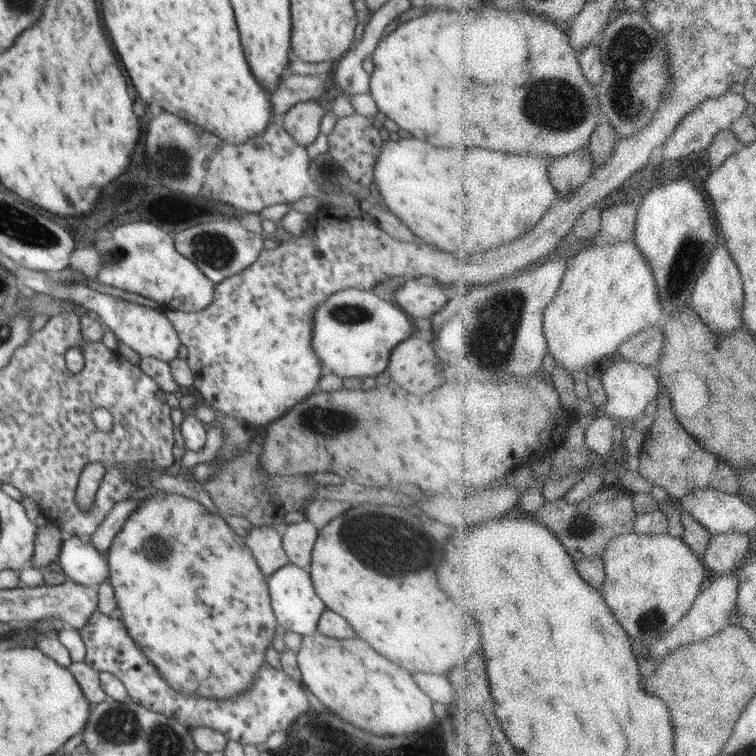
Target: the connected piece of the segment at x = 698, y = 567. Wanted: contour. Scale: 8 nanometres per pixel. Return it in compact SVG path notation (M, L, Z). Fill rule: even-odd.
M634 531L617 536L605 552L604 562L608 576L603 593L608 604L630 636L644 640L667 636L678 627L713 577L691 545L669 533L640 536Z

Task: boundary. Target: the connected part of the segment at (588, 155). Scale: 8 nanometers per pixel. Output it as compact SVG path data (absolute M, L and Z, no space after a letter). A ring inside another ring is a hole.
M590 147L570 156L557 158L551 164L551 177L559 192L559 198L566 200L584 188L594 173L594 156Z

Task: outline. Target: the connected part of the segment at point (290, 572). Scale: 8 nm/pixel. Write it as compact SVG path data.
M289 562L269 577L268 588L272 610L278 625L282 626L286 632L294 632L303 637L318 633L320 616L326 612L327 607L316 594L309 572Z

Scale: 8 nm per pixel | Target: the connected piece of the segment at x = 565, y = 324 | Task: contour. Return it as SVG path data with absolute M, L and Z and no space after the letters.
M634 237L622 244L608 244L597 240L572 255L562 288L547 309L544 328L547 328L549 353L555 358L558 366L569 371L569 374L574 374L576 370L584 370L586 366L610 358L645 328L661 325L665 320L666 313L660 300L660 289L654 268L650 260L644 256L644 252L638 248L638 242Z

